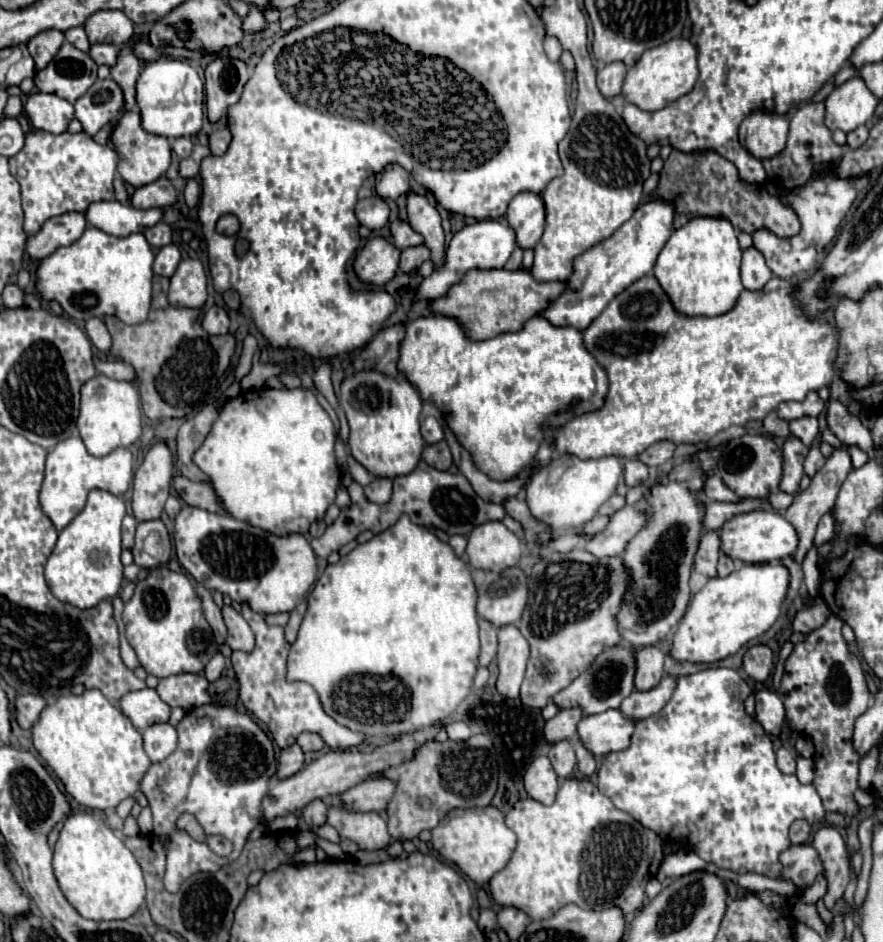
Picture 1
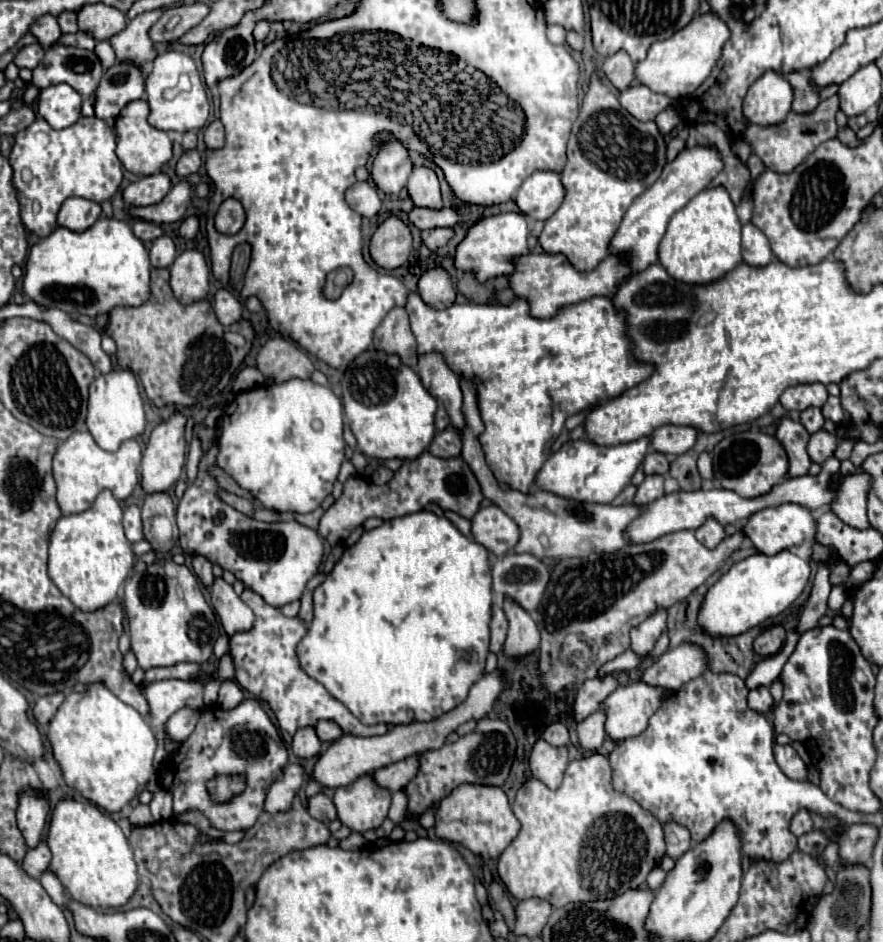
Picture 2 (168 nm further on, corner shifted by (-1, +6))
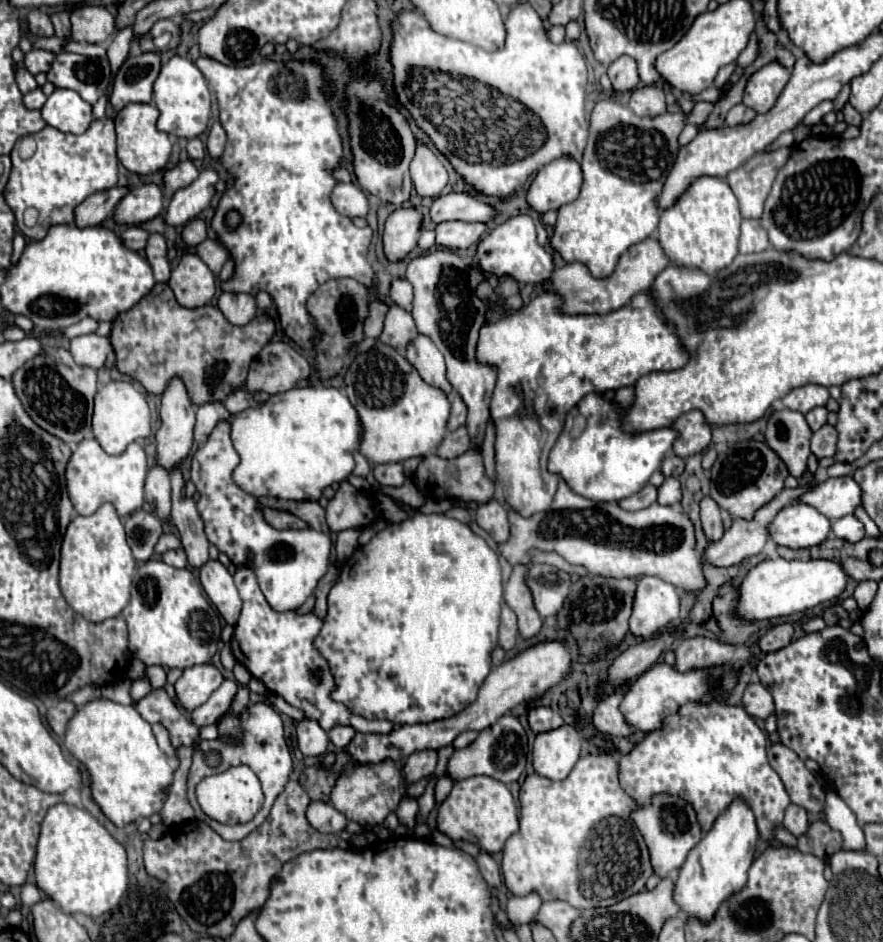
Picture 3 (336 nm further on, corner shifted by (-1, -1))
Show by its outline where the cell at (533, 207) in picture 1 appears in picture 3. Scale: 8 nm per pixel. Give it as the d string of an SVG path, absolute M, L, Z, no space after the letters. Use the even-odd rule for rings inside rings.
M567 157L541 167L527 191L527 205L537 213L557 211L577 199L581 189L581 167Z

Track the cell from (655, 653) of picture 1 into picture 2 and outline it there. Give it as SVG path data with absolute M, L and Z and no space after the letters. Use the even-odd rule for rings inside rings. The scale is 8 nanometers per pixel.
M655 610L649 618L645 618L639 626L631 630L631 648L637 654L647 654L657 638L665 632L665 622L667 622L667 610Z

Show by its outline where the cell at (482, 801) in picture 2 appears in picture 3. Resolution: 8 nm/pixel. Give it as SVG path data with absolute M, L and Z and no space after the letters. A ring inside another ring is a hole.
M469 777L465 781L457 781L449 797L439 807L437 829L453 841L469 841L485 853L499 853L505 841L519 831L517 807L511 791L491 777Z

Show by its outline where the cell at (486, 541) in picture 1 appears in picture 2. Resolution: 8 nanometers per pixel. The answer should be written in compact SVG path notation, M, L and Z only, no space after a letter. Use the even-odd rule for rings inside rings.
M495 504L477 510L473 516L471 532L475 540L495 556L511 552L519 540L517 524Z

